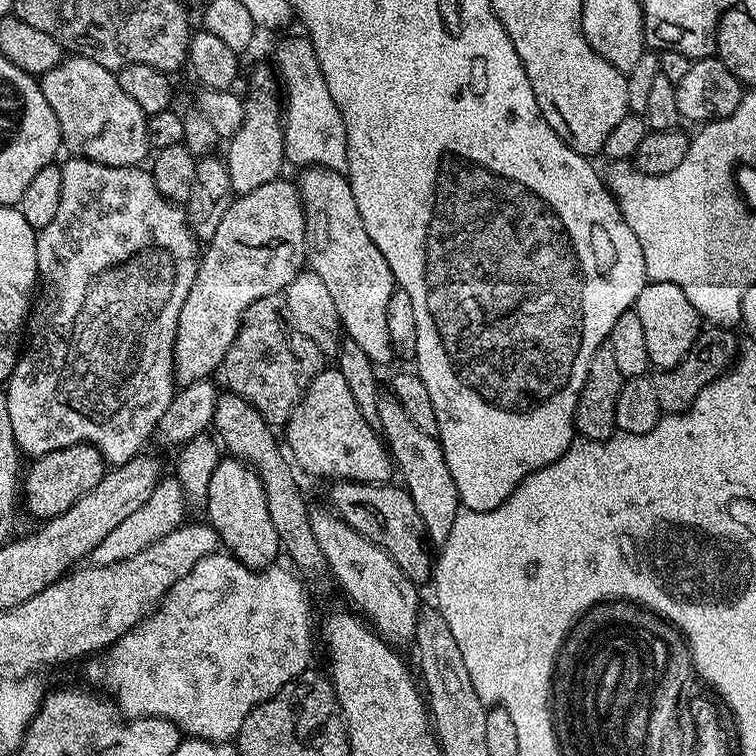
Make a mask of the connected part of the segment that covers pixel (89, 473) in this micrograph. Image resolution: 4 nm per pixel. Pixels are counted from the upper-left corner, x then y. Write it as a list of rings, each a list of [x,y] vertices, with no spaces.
[[[75,444],[66,446],[65,449],[52,450],[48,454],[42,454],[27,465],[28,485],[22,488],[22,504],[28,507],[30,515],[36,522],[53,520],[56,516],[62,515],[78,498],[90,494],[98,482],[102,482],[106,471],[104,456],[93,444]]]

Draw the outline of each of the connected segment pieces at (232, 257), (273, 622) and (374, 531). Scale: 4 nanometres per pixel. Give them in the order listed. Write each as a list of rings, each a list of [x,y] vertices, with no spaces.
[[[285,178],[266,182],[258,190],[239,193],[232,205],[222,214],[222,222],[214,238],[206,241],[198,274],[194,274],[194,286],[182,302],[182,314],[178,314],[178,330],[174,338],[174,370],[176,383],[180,386],[207,380],[212,371],[223,365],[226,354],[240,329],[242,318],[258,298],[283,293],[294,282],[298,273],[306,268],[306,229],[304,226],[304,203],[300,189]]]
[[[213,554],[207,556],[174,584],[172,589],[164,595],[164,599],[148,613],[144,619],[139,620],[133,628],[122,638],[118,638],[111,648],[103,653],[104,669],[100,676],[104,684],[113,692],[114,703],[125,717],[157,716],[163,720],[174,722],[185,737],[197,740],[211,740],[214,744],[235,741],[236,736],[242,730],[242,722],[262,702],[274,698],[294,678],[298,678],[303,672],[309,671],[312,660],[312,608],[308,605],[308,596],[304,593],[301,577],[291,567],[273,566],[263,570],[248,568],[242,562],[227,554]]]
[[[338,480],[331,485],[328,492],[331,507],[337,516],[343,518],[354,530],[370,542],[374,542],[410,578],[413,584],[423,586],[431,581],[434,576],[434,556],[428,553],[429,541],[426,539],[422,514],[418,514],[418,506],[414,506],[414,498],[403,486],[385,482],[382,484],[363,484],[357,480]]]

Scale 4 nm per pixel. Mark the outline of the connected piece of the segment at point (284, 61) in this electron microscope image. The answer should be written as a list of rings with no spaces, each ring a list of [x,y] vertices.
[[[299,35],[288,36],[277,46],[276,64],[274,63],[279,83],[282,85],[285,161],[289,165],[315,166],[347,173],[346,126],[342,122],[342,114],[338,114],[338,106],[334,106],[334,98],[330,98],[330,90],[326,86],[326,78],[322,78],[322,66],[318,66],[318,54],[314,54],[314,46],[308,40],[307,35]]]

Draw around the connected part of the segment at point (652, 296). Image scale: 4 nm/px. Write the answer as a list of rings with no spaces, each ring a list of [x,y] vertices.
[[[657,280],[645,284],[642,294],[638,294],[634,310],[642,322],[644,336],[646,337],[646,354],[649,365],[653,369],[663,370],[678,366],[686,354],[700,337],[702,321],[698,310],[690,303],[690,298],[682,294],[674,282],[658,282]]]

